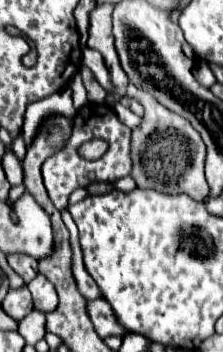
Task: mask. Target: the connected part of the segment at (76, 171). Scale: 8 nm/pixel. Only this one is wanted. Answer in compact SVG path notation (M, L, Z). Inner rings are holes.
M87 104L75 114L75 126L73 134L63 150L59 150L53 158L47 158L43 164L43 180L45 188L49 192L49 198L53 204L63 210L67 208L67 198L75 188L87 186L91 182L115 182L131 172L131 158L129 158L129 140L131 138L131 128L125 126L115 110L105 104ZM93 138L101 138L109 144L109 150L99 158L99 160L85 160L77 154L77 148Z

